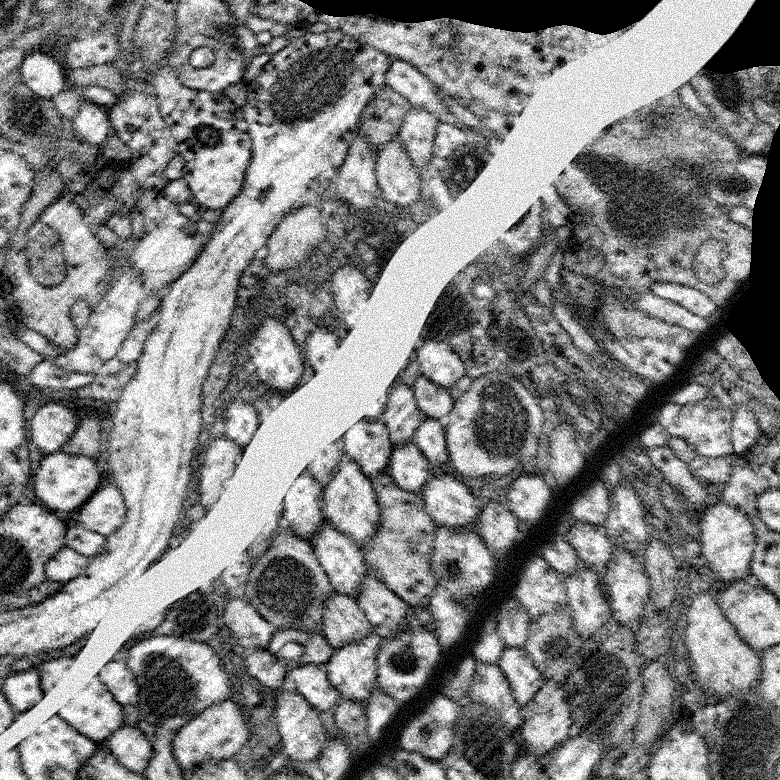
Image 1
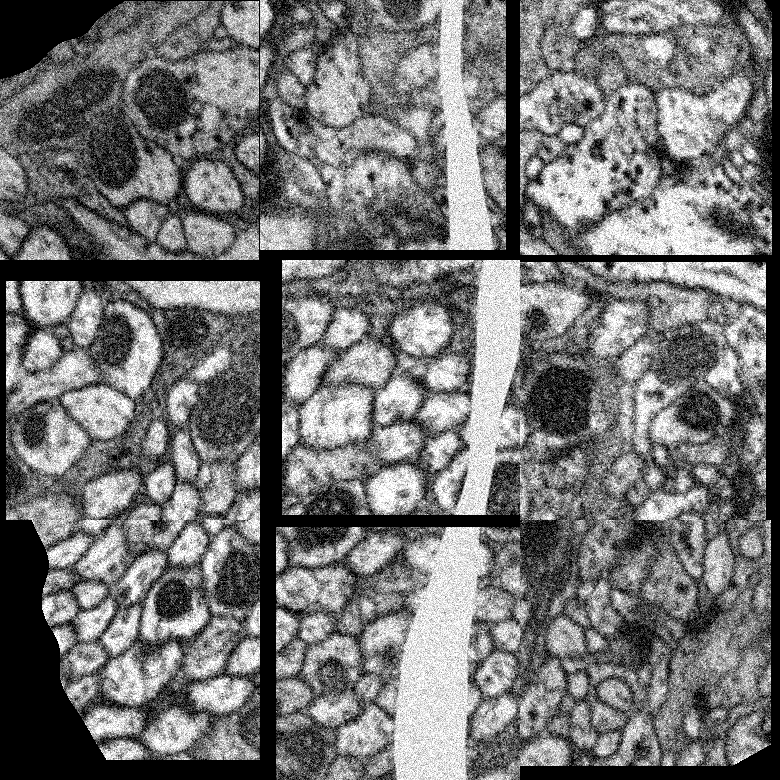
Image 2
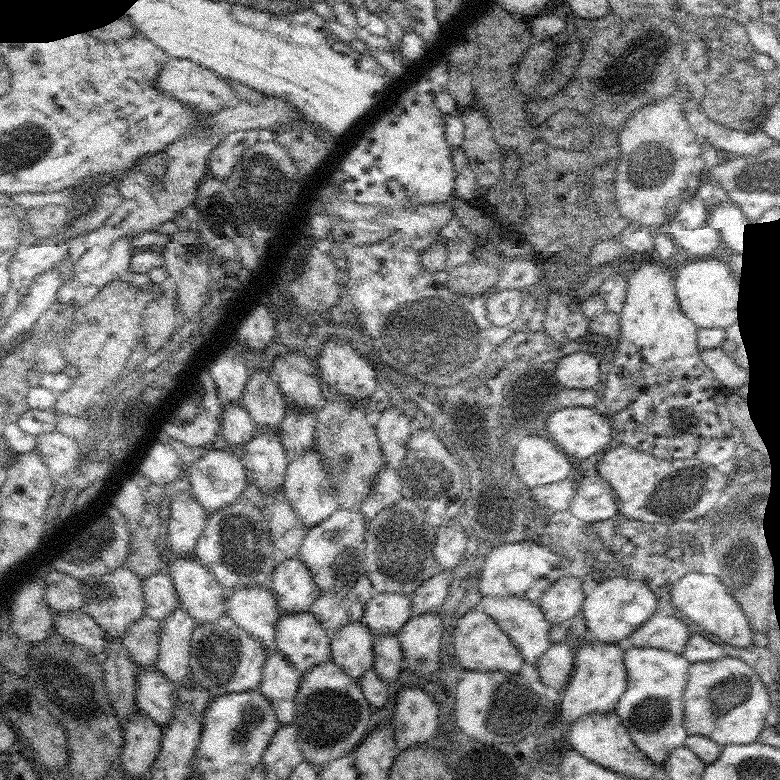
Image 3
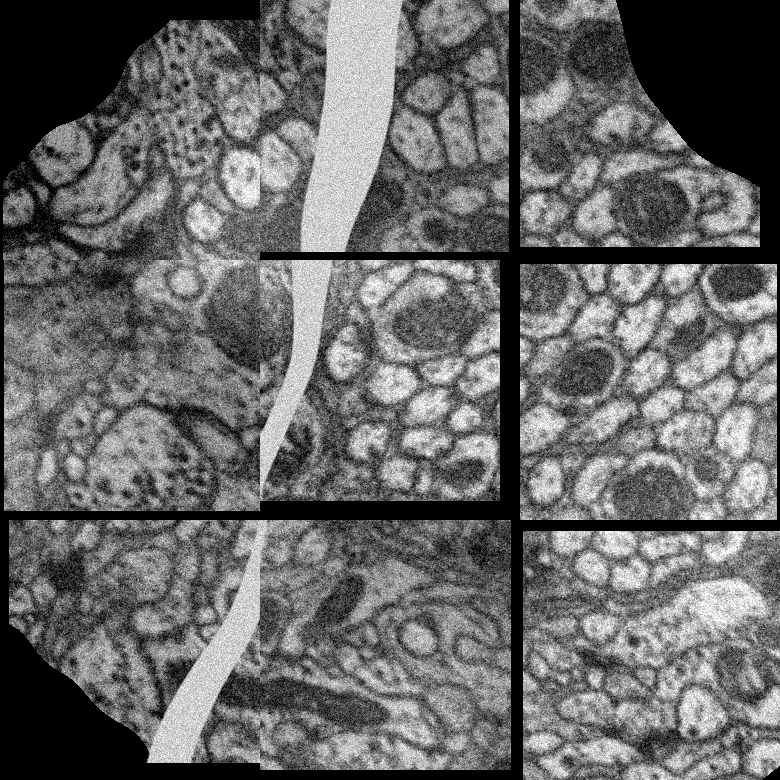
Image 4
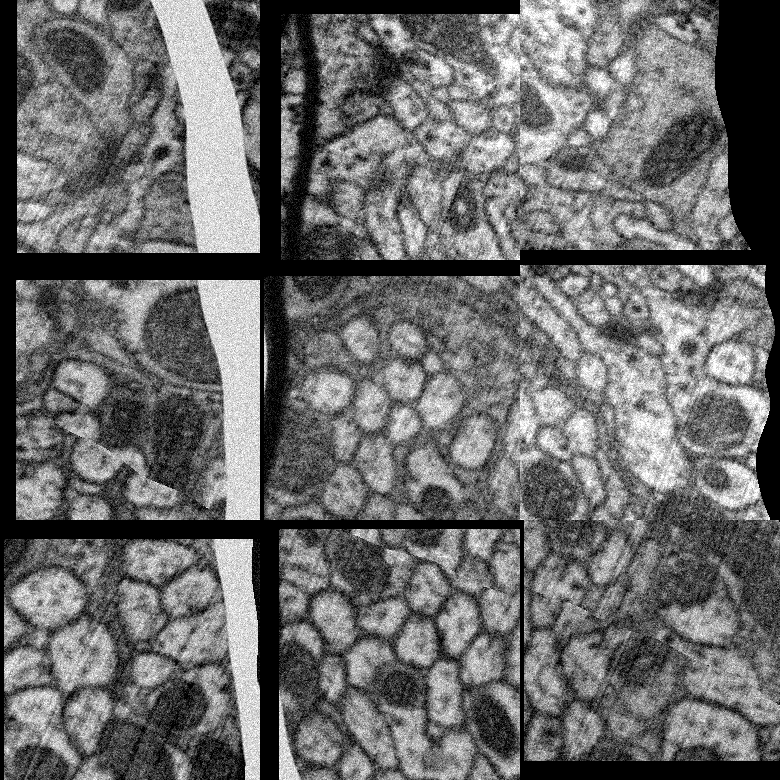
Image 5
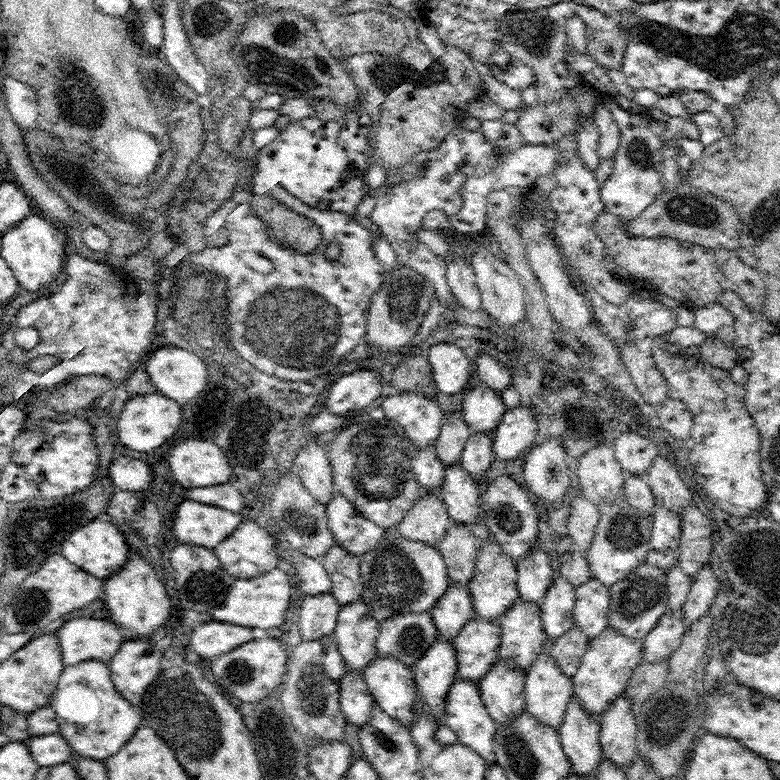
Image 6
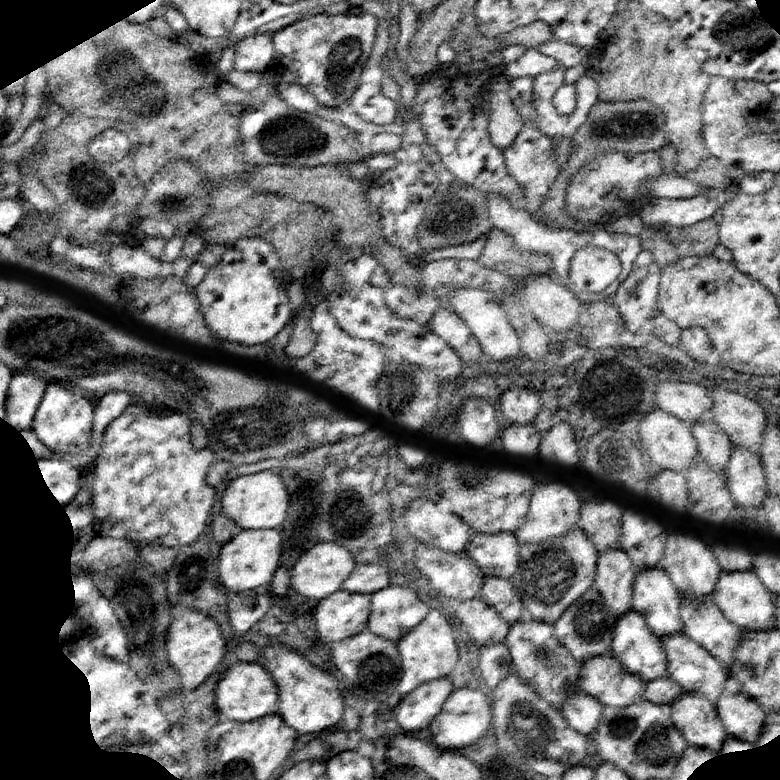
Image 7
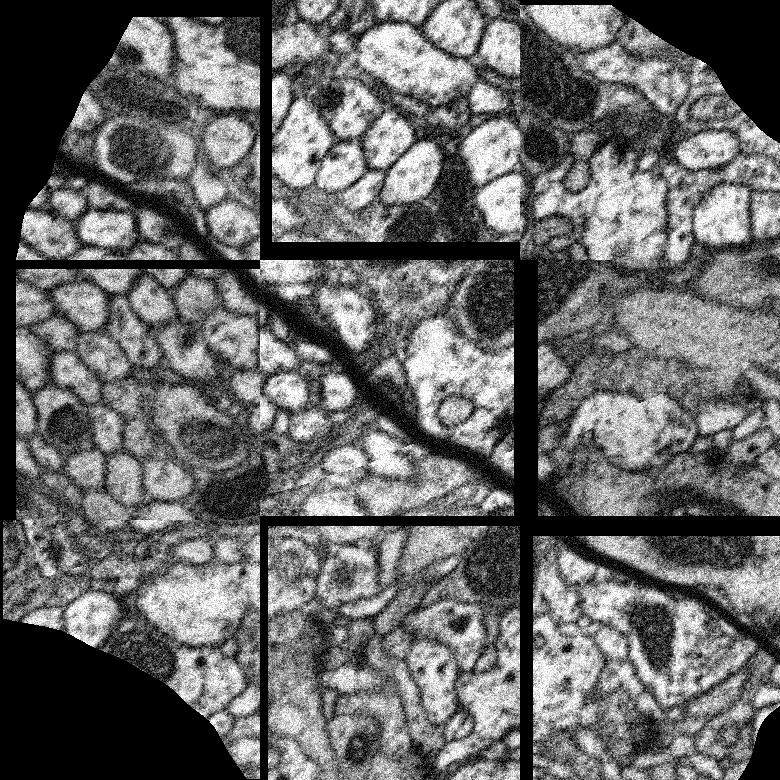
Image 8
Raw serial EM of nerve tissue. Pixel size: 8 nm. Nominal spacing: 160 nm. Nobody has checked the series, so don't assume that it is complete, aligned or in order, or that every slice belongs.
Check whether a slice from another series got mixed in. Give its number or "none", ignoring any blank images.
none

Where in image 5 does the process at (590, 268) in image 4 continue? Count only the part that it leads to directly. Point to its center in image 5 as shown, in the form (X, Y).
(384, 619)

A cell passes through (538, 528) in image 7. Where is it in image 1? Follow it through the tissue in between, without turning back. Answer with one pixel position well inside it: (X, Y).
(350, 503)

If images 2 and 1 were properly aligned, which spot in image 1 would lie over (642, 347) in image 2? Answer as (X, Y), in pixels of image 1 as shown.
(386, 197)

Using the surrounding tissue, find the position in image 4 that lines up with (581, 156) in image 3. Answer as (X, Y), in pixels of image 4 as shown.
(32, 321)

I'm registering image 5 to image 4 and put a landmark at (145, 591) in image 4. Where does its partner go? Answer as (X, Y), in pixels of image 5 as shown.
(351, 45)

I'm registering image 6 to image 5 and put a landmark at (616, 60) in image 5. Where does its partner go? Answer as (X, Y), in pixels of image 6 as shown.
(724, 109)

